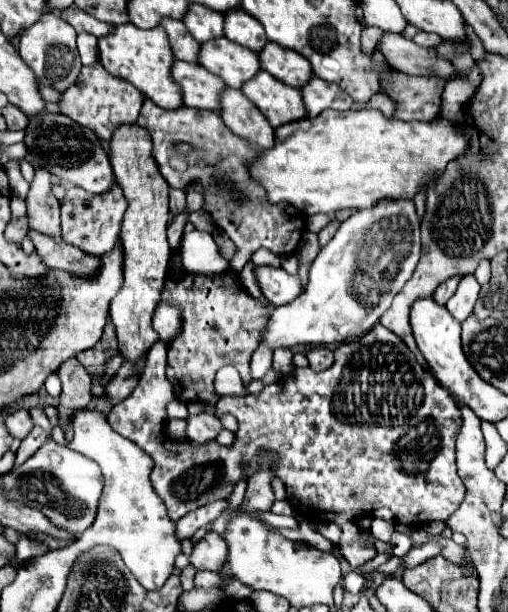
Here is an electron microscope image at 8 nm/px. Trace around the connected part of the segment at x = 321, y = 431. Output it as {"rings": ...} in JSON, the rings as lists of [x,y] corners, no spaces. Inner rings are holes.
{"rings":[[[377,324],[363,338],[337,346],[333,366],[323,372],[313,372],[311,368],[295,368],[289,376],[279,378],[271,386],[265,386],[259,394],[223,396],[226,398],[217,402],[217,412],[231,412],[239,422],[239,430],[231,446],[219,446],[216,440],[201,445],[167,438],[166,406],[175,399],[175,394],[173,385],[167,379],[166,367],[166,344],[158,341],[147,353],[146,365],[137,388],[123,402],[113,406],[109,422],[115,432],[135,442],[153,458],[155,466],[151,472],[151,484],[157,496],[163,500],[173,522],[205,504],[225,500],[241,478],[249,478],[259,470],[261,454],[269,452],[275,456],[275,466],[271,470],[283,480],[287,488],[287,500],[293,504],[293,508],[307,514],[309,520],[317,520],[319,514],[321,520],[337,522],[341,526],[339,550],[353,568],[361,568],[377,554],[373,540],[363,538],[357,532],[355,514],[373,512],[381,506],[387,506],[397,522],[421,526],[431,520],[445,522],[463,502],[465,484],[461,482],[455,464],[455,432],[461,428],[459,408],[449,392],[437,384],[431,372],[417,364],[409,348],[381,324]],[[405,434],[407,460],[403,456],[403,450],[399,450],[399,440]]]}

